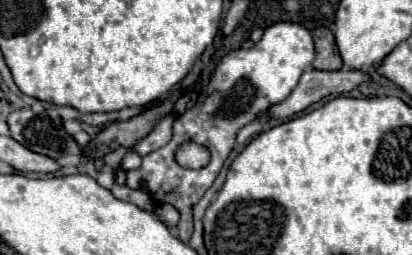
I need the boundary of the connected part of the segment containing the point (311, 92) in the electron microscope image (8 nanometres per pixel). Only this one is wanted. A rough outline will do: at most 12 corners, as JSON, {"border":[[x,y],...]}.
{"border":[[356,69],[306,71],[296,89],[262,115],[284,119],[368,77]]}

